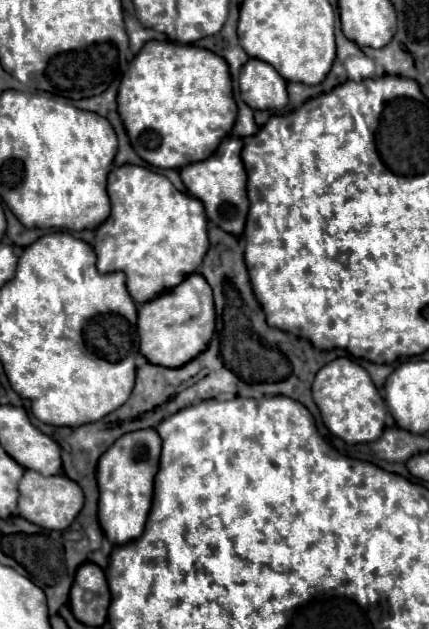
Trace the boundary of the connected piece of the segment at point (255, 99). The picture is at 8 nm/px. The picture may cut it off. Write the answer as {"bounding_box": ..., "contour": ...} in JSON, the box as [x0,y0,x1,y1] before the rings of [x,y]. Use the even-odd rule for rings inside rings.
{"bounding_box":[239,58,287,110],"contour":[[[257,58],[241,68],[239,92],[253,110],[283,110],[287,106],[287,82],[271,64]]]}

